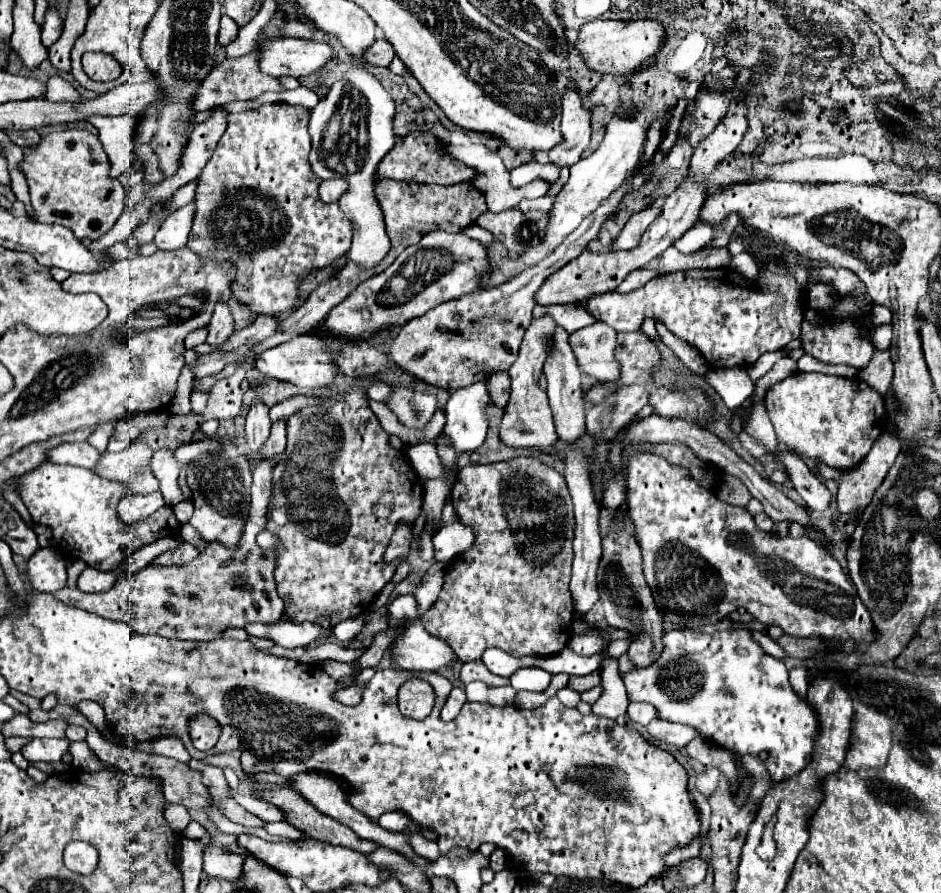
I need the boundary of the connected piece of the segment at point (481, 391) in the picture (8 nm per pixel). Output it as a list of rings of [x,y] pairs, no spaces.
[[[478,381],[470,387],[454,391],[446,403],[446,433],[458,453],[478,449],[488,433],[486,409],[490,405],[490,395],[486,381]]]

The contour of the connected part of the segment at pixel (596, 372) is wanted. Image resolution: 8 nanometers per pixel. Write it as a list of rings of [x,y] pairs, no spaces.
[[[594,323],[570,335],[570,345],[582,371],[602,383],[618,383],[620,367],[614,355],[616,331],[606,323]]]

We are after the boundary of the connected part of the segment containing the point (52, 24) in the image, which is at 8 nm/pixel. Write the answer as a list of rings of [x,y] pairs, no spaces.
[[[54,9],[54,15],[46,13],[46,21],[42,23],[42,45],[52,47],[54,41],[60,37],[60,33],[62,33],[62,19],[58,9]]]

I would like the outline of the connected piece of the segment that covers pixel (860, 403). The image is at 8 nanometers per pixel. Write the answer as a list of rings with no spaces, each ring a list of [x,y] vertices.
[[[794,373],[794,375],[790,375],[788,379],[784,379],[784,381],[780,381],[780,383],[776,383],[776,385],[772,385],[770,389],[768,389],[768,393],[766,393],[766,399],[764,399],[764,403],[766,403],[766,409],[768,409],[768,415],[770,415],[770,421],[772,421],[772,425],[774,425],[774,431],[776,431],[776,437],[778,437],[778,443],[782,443],[782,445],[786,445],[788,449],[792,449],[794,453],[798,453],[798,455],[802,455],[802,457],[812,457],[812,459],[818,459],[818,461],[822,461],[822,463],[826,463],[826,465],[830,465],[830,467],[836,467],[836,469],[846,469],[846,467],[852,467],[852,465],[856,465],[856,463],[860,463],[864,457],[866,457],[866,453],[872,449],[872,445],[874,445],[874,441],[878,439],[878,423],[876,423],[876,413],[878,413],[878,409],[876,409],[876,401],[882,401],[884,404],[884,396],[880,395],[875,389],[872,387],[868,387],[868,385],[862,385],[862,381],[860,379],[846,379],[846,377],[834,377],[834,375],[824,375],[824,373]]]

